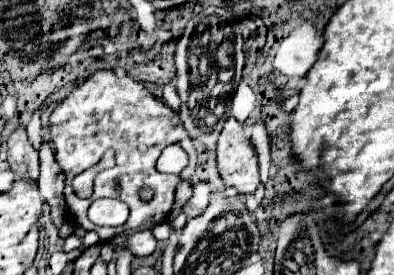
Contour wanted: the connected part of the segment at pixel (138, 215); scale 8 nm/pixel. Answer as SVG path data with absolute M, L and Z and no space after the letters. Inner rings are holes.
M97 70L83 84L79 84L65 100L57 104L49 122L51 122L51 142L55 148L55 160L65 174L65 202L69 208L69 218L73 220L73 224L97 232L101 242L111 240L123 230L135 230L147 222L161 222L171 212L171 204L175 200L175 186L185 176L157 172L155 162L165 146L173 142L183 144L183 148L189 152L189 162L191 162L191 166L187 168L195 170L197 164L197 154L193 154L193 148L189 148L191 140L183 130L177 112L173 112L169 106L159 102L145 88L143 82L137 82L129 74L119 78L113 70ZM107 150L115 150L115 160L117 160L117 164L111 168L111 174L101 174L101 178L95 180L91 198L87 200L77 198L71 180L83 170L95 166ZM113 182L121 184L119 192L113 190ZM145 188L153 190L153 200L141 198L141 190ZM103 196L119 198L129 206L131 214L123 226L99 228L89 222L87 218L89 204L95 198L103 198Z

